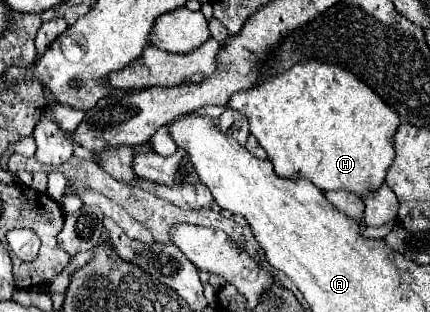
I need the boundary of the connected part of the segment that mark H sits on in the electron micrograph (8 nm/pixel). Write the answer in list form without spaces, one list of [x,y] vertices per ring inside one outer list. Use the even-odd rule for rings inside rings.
[[[308,60],[294,68],[264,80],[250,90],[236,92],[226,106],[206,106],[192,113],[217,119],[226,108],[238,110],[248,118],[250,134],[268,152],[274,170],[282,178],[308,178],[320,190],[348,190],[364,196],[366,190],[376,190],[394,160],[394,134],[400,124],[398,114],[368,88],[358,76],[340,66]]]

